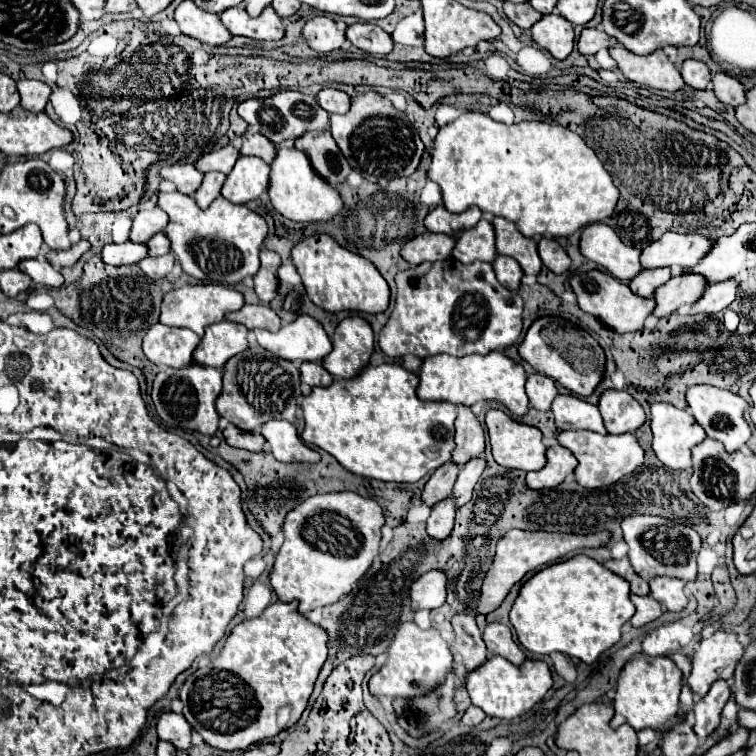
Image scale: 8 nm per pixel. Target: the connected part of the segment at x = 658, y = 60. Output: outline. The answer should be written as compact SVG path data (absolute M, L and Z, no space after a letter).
M616 45L610 49L610 55L618 63L624 77L632 83L660 89L660 91L680 91L684 87L684 79L676 65L664 55L662 49L650 53L648 57L640 57L630 53L626 47Z

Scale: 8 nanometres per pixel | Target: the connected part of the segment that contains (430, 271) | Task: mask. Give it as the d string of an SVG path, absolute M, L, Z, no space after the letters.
M446 259L446 261L436 261L434 265L432 263L420 263L416 267L410 267L406 271L400 271L396 275L396 305L394 305L394 311L388 319L388 323L384 325L384 329L380 331L378 335L378 345L380 349L388 355L388 357L402 357L406 353L412 353L420 359L426 359L426 357L432 357L432 355L440 355L440 353L448 353L448 355L454 355L454 357L466 357L466 355L474 355L474 353L480 353L480 355L486 355L490 351L504 351L506 347L514 345L522 333L522 309L524 309L524 301L522 297L516 293L516 291L510 291L510 289L504 289L498 281L496 281L496 275L492 273L492 265L490 263L484 263L484 261L474 261L470 265L462 265L460 261L456 259Z

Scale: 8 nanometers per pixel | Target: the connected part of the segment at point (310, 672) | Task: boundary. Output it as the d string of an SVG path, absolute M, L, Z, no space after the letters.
M276 601L266 607L260 617L236 625L228 635L220 655L210 665L198 669L192 679L186 679L184 687L180 689L180 699L184 703L182 715L192 725L192 729L202 735L206 745L222 751L246 751L250 745L262 739L270 739L298 723L308 705L326 655L328 649L324 629L308 623L308 619L296 611L294 601Z

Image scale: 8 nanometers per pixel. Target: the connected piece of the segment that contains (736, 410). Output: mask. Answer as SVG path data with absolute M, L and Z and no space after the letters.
M694 385L686 393L686 403L692 409L692 415L696 417L696 421L704 427L706 435L716 441L722 441L726 451L738 451L750 439L752 431L744 419L744 413L748 411L750 405L740 395L726 389L712 387L712 385Z

